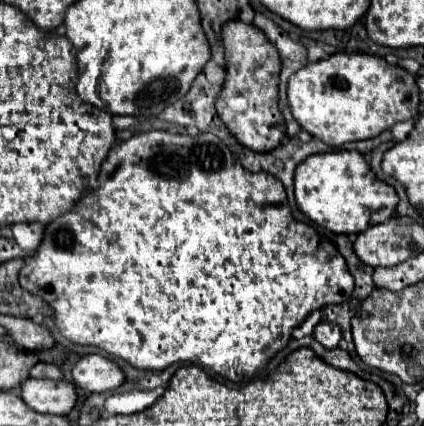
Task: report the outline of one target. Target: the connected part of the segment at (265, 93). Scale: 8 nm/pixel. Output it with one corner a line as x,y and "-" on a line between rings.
238,19
228,21
222,29
222,43
226,47
226,81
218,95
216,109
234,137
248,149
264,153
280,145
286,135
286,123
278,109
280,83
280,55
266,35
256,27

